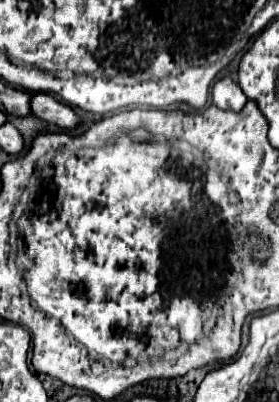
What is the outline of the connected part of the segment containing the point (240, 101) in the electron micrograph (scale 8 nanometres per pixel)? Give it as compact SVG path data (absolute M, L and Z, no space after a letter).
M223 78L213 86L213 104L221 110L239 112L247 104L247 96L237 82L233 82L231 78Z

